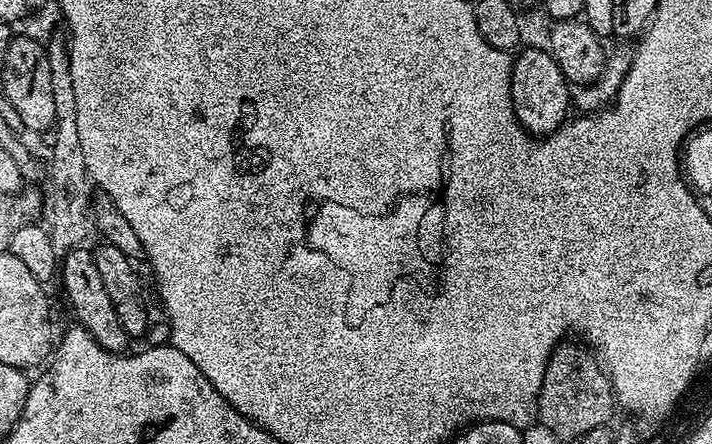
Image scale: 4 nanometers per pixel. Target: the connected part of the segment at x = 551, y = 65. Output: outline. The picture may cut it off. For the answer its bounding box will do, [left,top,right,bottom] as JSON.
[510,47,570,138]

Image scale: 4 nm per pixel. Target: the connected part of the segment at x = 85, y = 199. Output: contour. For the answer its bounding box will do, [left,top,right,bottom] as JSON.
[46,35,94,254]

